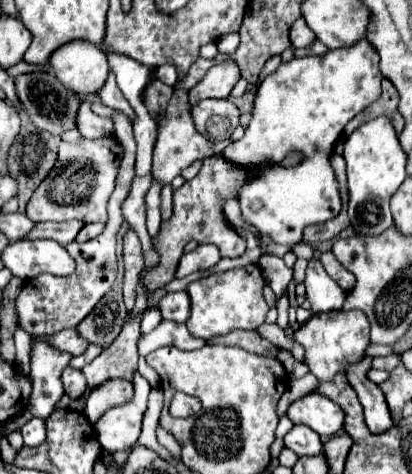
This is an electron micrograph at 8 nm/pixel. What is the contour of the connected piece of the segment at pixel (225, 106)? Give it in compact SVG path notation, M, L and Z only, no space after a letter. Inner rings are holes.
M205 99L191 109L191 115L193 115L193 121L195 121L195 129L203 137L209 137L209 133L205 129L205 123L211 115L227 117L231 121L231 127L239 125L239 109L229 99Z

